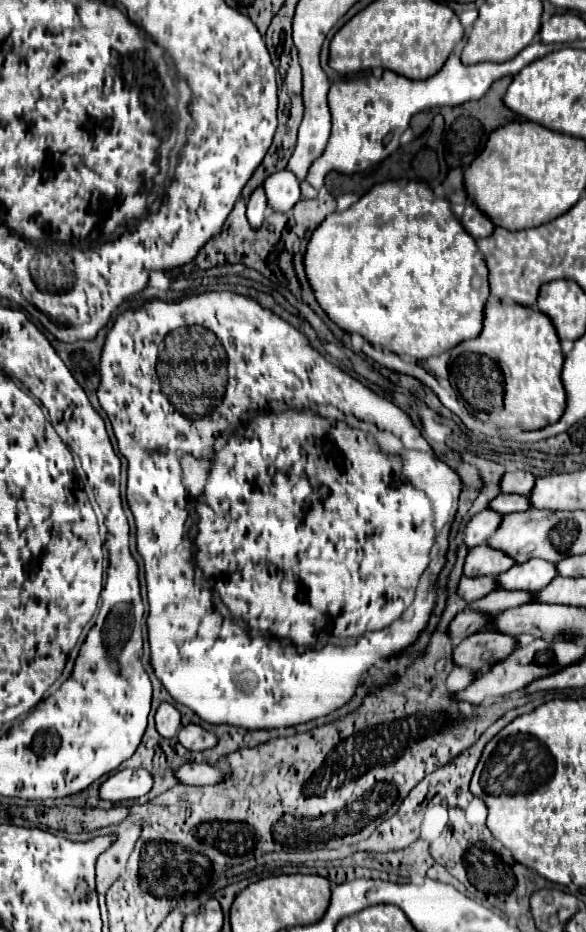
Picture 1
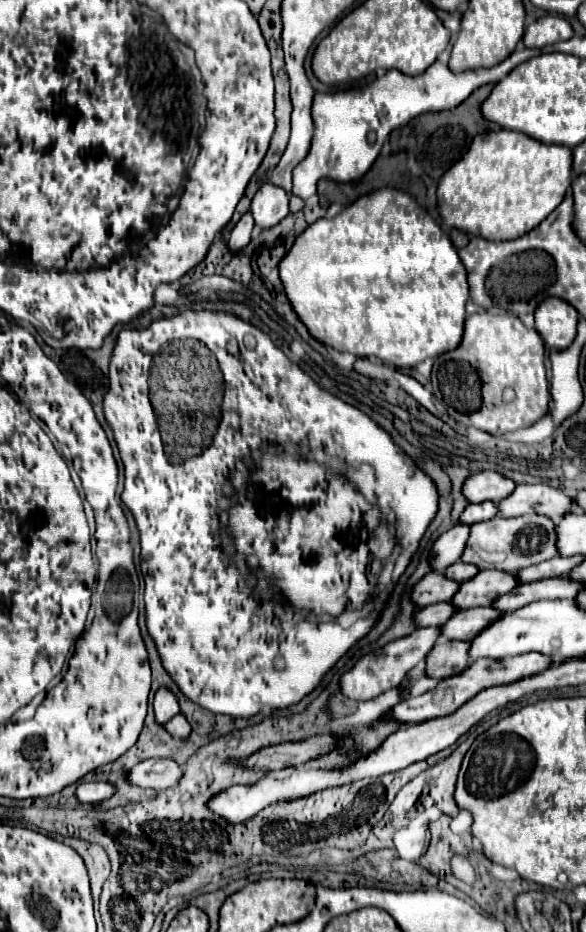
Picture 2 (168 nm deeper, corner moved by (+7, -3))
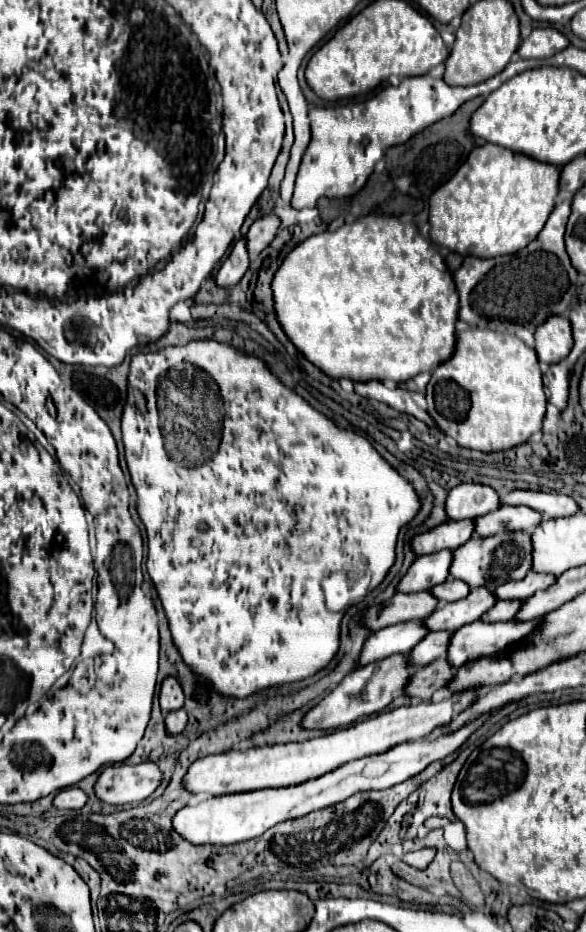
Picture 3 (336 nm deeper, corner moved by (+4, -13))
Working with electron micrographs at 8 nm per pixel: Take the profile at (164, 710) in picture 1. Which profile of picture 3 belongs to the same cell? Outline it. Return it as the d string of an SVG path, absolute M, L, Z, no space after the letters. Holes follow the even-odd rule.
M166 677L160 685L160 705L162 705L162 711L168 713L168 711L174 711L178 707L184 705L184 693L182 693L182 687L178 683L176 677Z

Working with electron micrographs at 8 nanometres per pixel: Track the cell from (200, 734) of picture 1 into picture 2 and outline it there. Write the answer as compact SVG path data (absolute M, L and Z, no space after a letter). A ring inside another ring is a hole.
M179 713L179 715L175 715L167 725L165 725L165 729L173 735L173 737L177 737L177 739L187 739L189 735L191 735L191 725L187 723L187 719Z

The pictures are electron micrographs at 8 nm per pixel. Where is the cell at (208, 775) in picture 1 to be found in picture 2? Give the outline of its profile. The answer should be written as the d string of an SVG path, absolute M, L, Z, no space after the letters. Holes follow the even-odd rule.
M145 759L129 771L129 781L143 789L169 789L179 777L181 767L173 759Z

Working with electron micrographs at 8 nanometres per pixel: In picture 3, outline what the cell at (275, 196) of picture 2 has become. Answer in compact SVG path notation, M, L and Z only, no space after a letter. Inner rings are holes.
M264 215L258 221L254 221L252 227L250 227L250 231L246 233L248 253L250 255L252 253L258 255L262 249L266 249L272 243L276 231L278 231L278 225L280 225L280 221L274 215Z

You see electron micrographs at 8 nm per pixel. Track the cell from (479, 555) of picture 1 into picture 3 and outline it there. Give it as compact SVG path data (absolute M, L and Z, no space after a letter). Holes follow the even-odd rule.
M448 577L444 583L436 585L430 589L432 595L436 595L436 599L440 601L458 601L458 599L464 599L468 595L468 585L464 581L458 581L458 579L452 579Z

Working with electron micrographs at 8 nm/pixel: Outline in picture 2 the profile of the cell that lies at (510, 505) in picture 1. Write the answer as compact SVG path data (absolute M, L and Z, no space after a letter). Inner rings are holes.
M483 501L483 503L477 503L477 505L469 505L469 507L463 511L461 523L475 525L475 523L493 519L497 513L499 513L497 503L493 503L493 501Z

